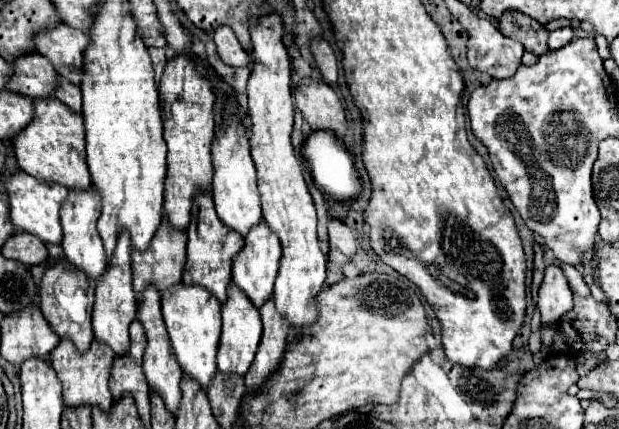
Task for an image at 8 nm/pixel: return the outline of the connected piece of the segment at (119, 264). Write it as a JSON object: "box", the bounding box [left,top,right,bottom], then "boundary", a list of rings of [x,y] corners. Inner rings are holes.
{"box":[92,234,136,354],"boundary":[[[120,234],[120,242],[112,254],[112,262],[104,272],[104,278],[96,282],[96,298],[92,312],[92,326],[96,340],[108,344],[116,354],[126,354],[130,346],[128,326],[136,318],[136,294],[132,290],[132,270],[130,270],[130,242],[128,234]]]}

